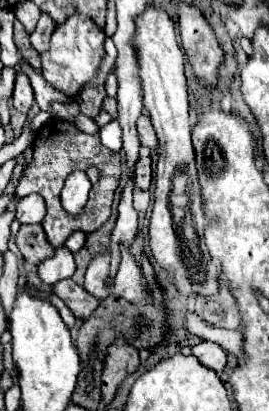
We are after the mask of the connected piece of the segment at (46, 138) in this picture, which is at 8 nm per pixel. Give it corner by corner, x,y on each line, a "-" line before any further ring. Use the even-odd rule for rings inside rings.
49,119
43,127
47,127
47,129
39,129
35,133
33,163
23,171
23,175
19,179
17,195
19,197
29,195
29,193
43,195
43,199
47,203
47,215
43,219
45,235
53,247
63,247
67,237
73,231
91,233
91,231
97,231
109,219
113,193
115,193
115,189
119,185
119,177
121,177
121,159
119,159
119,153
109,151
107,147
101,145
99,133
87,135
87,133
79,131
71,121
-
89,167
99,169
99,181
91,187
89,201
85,203
85,213
81,213
81,217
69,217
69,213
65,213
65,209
61,207
61,201
59,201
63,183
71,171
75,171
75,169
87,171

